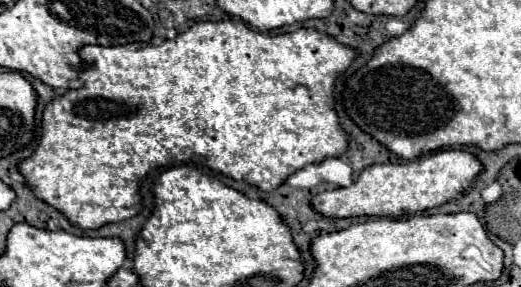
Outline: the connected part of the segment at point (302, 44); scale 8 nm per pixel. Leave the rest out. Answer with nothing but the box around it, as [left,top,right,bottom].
[19,20,355,230]

